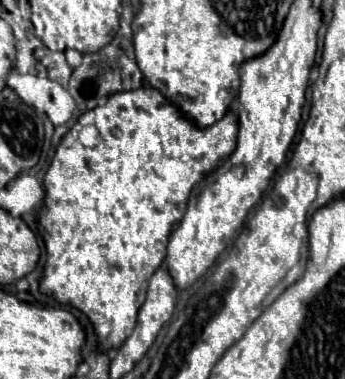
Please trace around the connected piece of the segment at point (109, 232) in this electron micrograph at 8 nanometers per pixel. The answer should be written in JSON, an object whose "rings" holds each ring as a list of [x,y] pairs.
{"rings":[[[141,87],[111,95],[105,105],[81,115],[63,137],[43,179],[45,205],[37,215],[39,227],[47,231],[43,235],[47,261],[39,289],[87,315],[97,335],[99,353],[119,349],[131,335],[137,311],[145,301],[147,281],[163,265],[167,239],[183,219],[193,185],[233,153],[237,129],[239,119],[233,113],[227,113],[211,127],[199,129],[157,89]]]}

